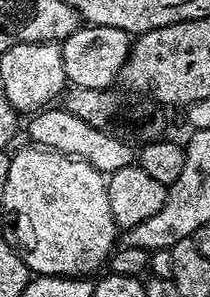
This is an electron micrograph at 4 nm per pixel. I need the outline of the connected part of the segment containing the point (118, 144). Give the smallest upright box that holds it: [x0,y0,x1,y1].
[28,107,138,175]

